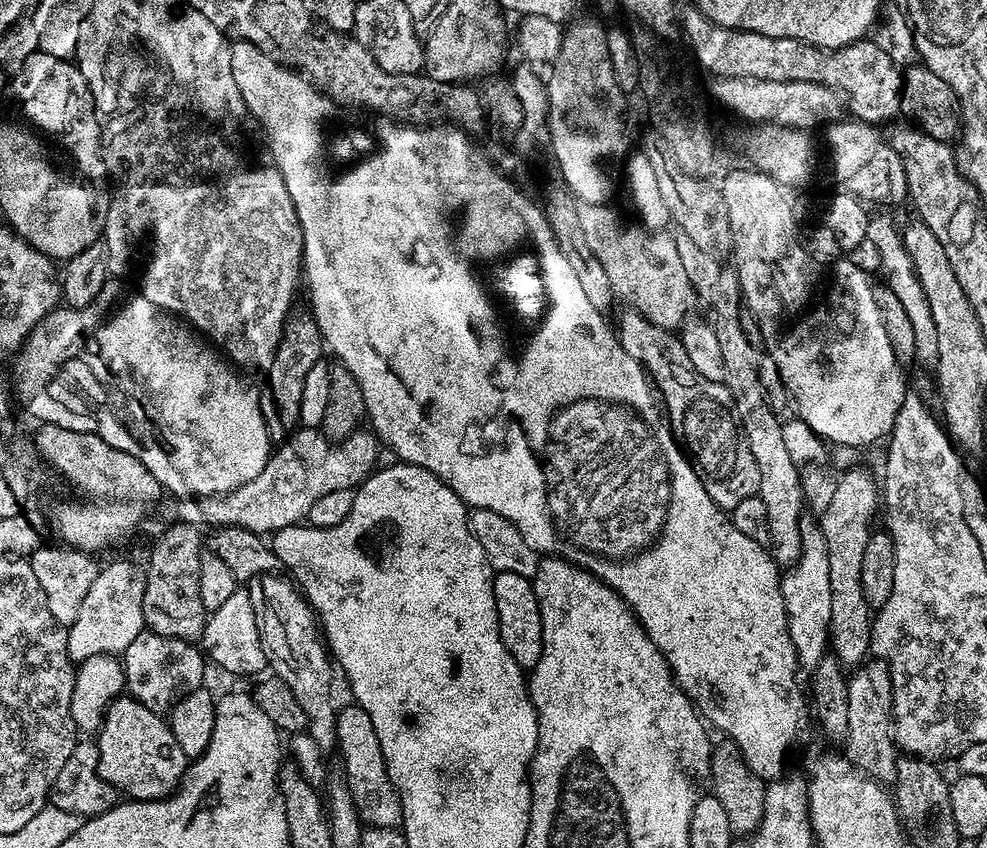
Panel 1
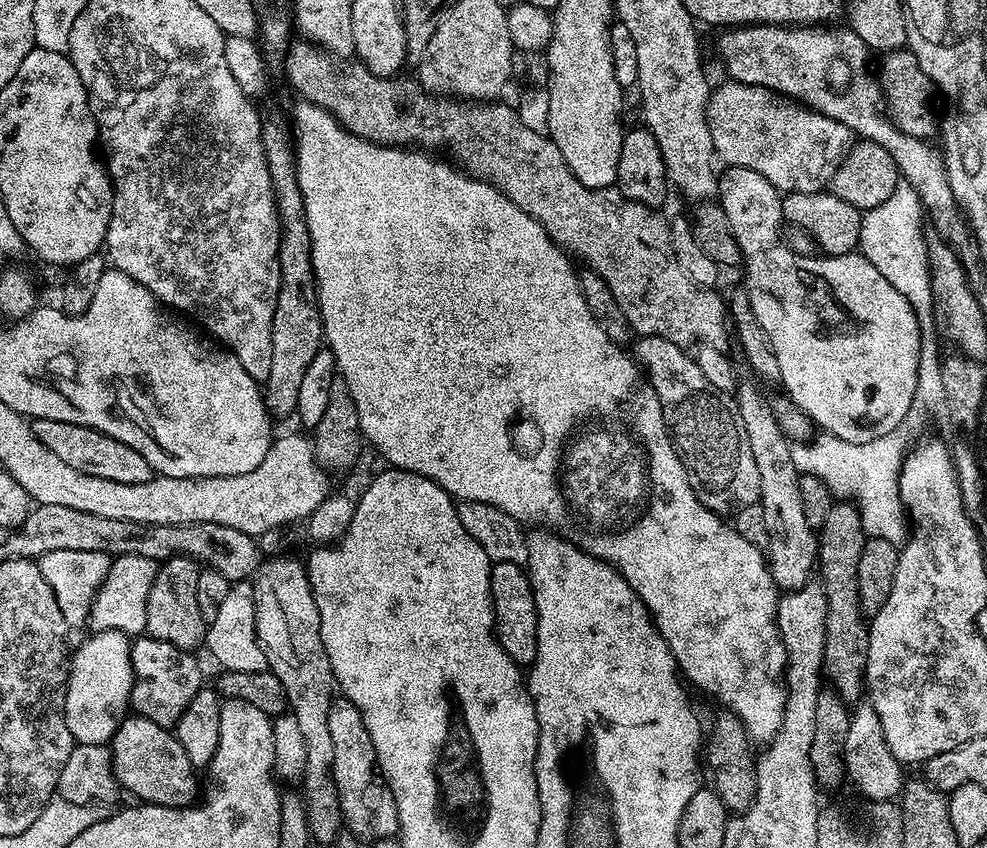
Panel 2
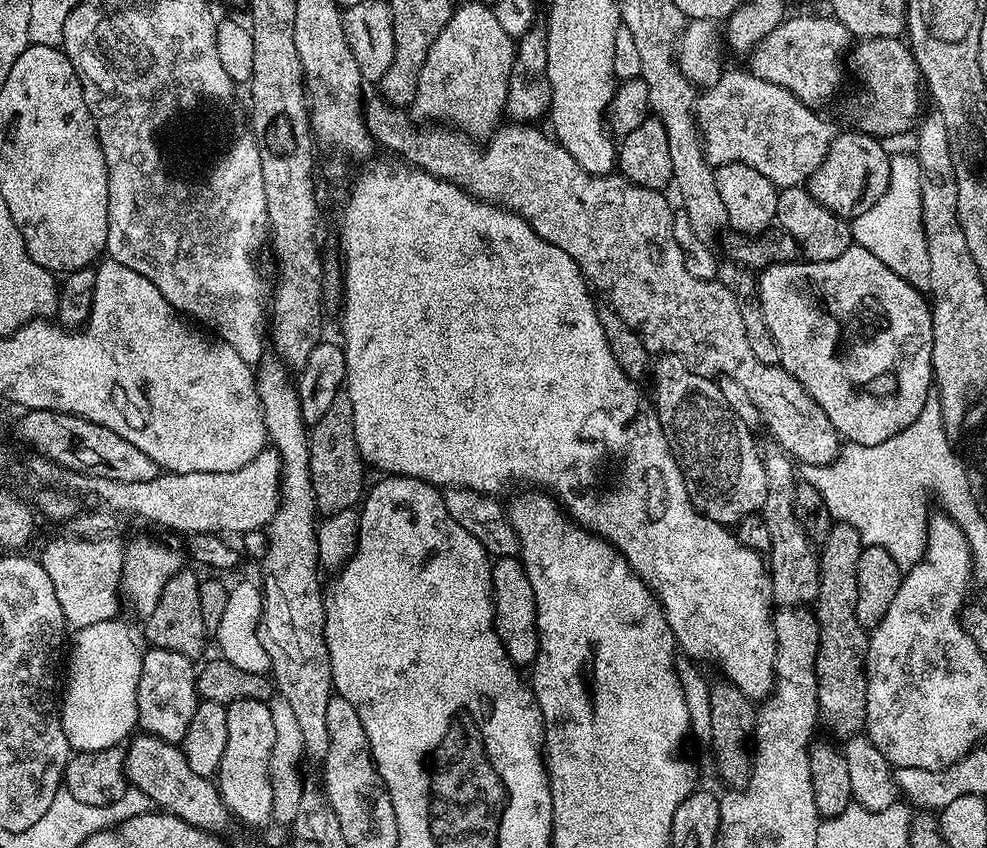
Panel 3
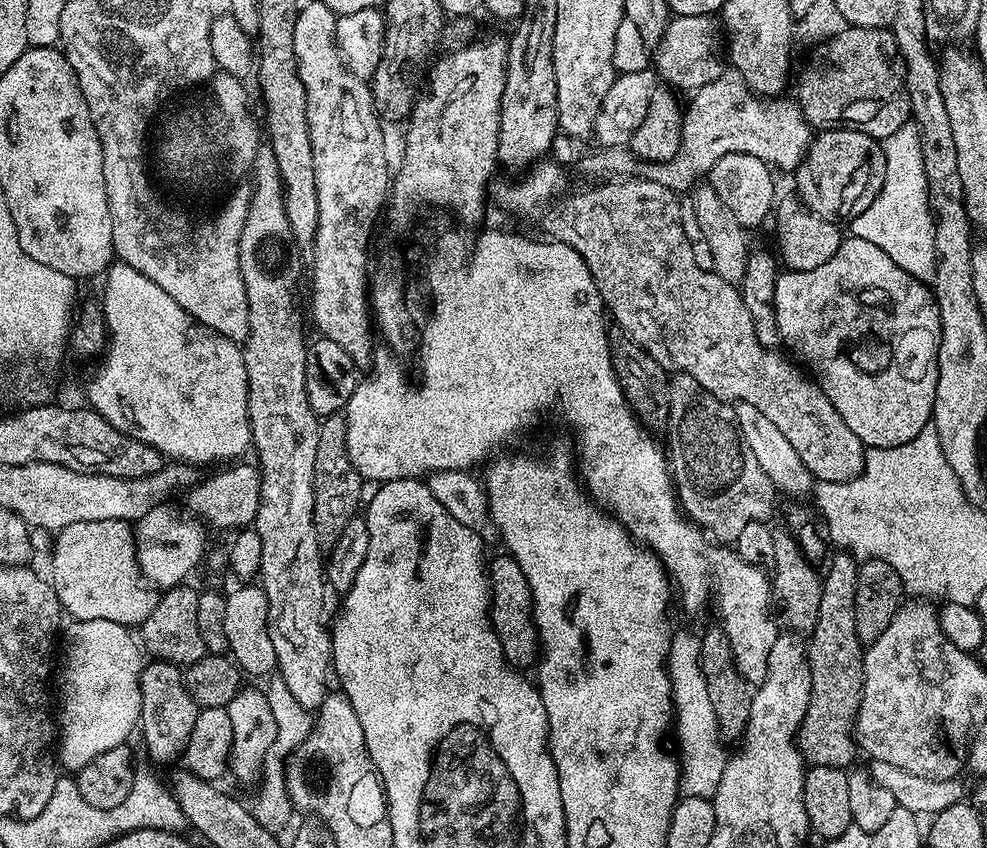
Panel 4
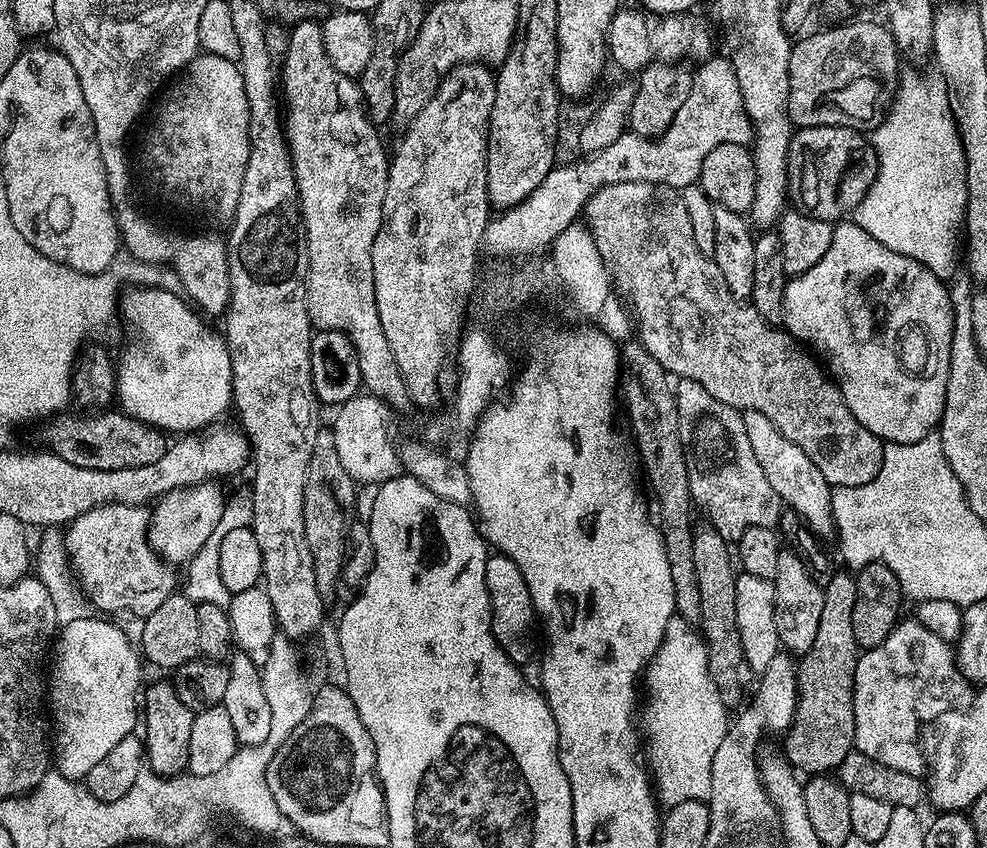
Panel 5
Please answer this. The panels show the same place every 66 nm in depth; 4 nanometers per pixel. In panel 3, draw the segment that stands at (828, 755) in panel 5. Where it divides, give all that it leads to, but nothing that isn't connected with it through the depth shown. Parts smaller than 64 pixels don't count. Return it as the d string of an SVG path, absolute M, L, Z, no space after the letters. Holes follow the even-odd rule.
M833 523L830 534L818 548L820 558L820 581L818 598L814 605L816 621L820 627L820 645L816 659L816 681L818 682L818 702L822 724L836 736L851 738L864 728L866 718L866 686L868 679L864 669L868 666L869 633L858 622L858 558L862 543L858 530L853 526Z

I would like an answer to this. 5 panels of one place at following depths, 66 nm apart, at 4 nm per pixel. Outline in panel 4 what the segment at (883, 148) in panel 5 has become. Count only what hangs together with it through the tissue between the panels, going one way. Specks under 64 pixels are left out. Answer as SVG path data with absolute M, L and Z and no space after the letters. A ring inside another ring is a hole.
M915 123L903 124L898 131L883 140L886 154L886 182L878 190L878 198L870 202L861 216L850 221L851 235L874 242L878 250L886 250L906 274L925 282L936 277L936 251L934 230L936 221L928 201L928 179L924 169L924 151L920 130Z

